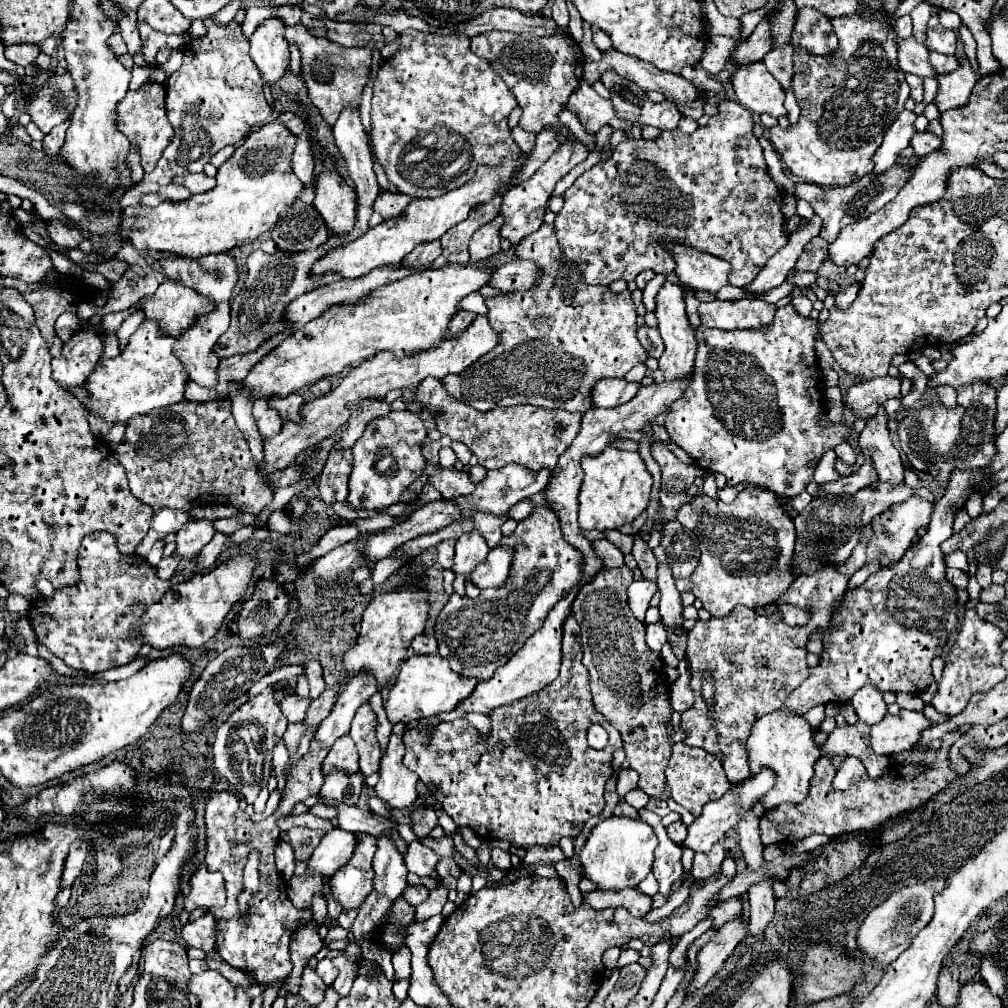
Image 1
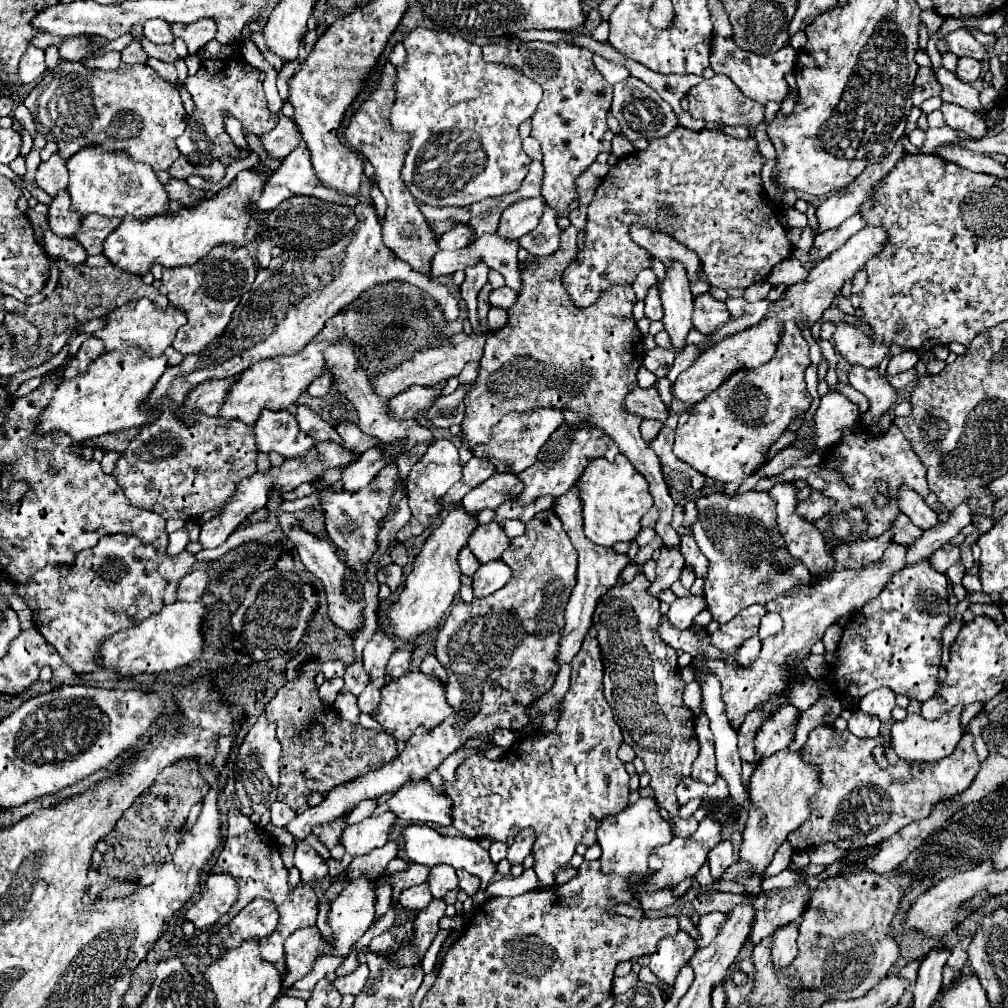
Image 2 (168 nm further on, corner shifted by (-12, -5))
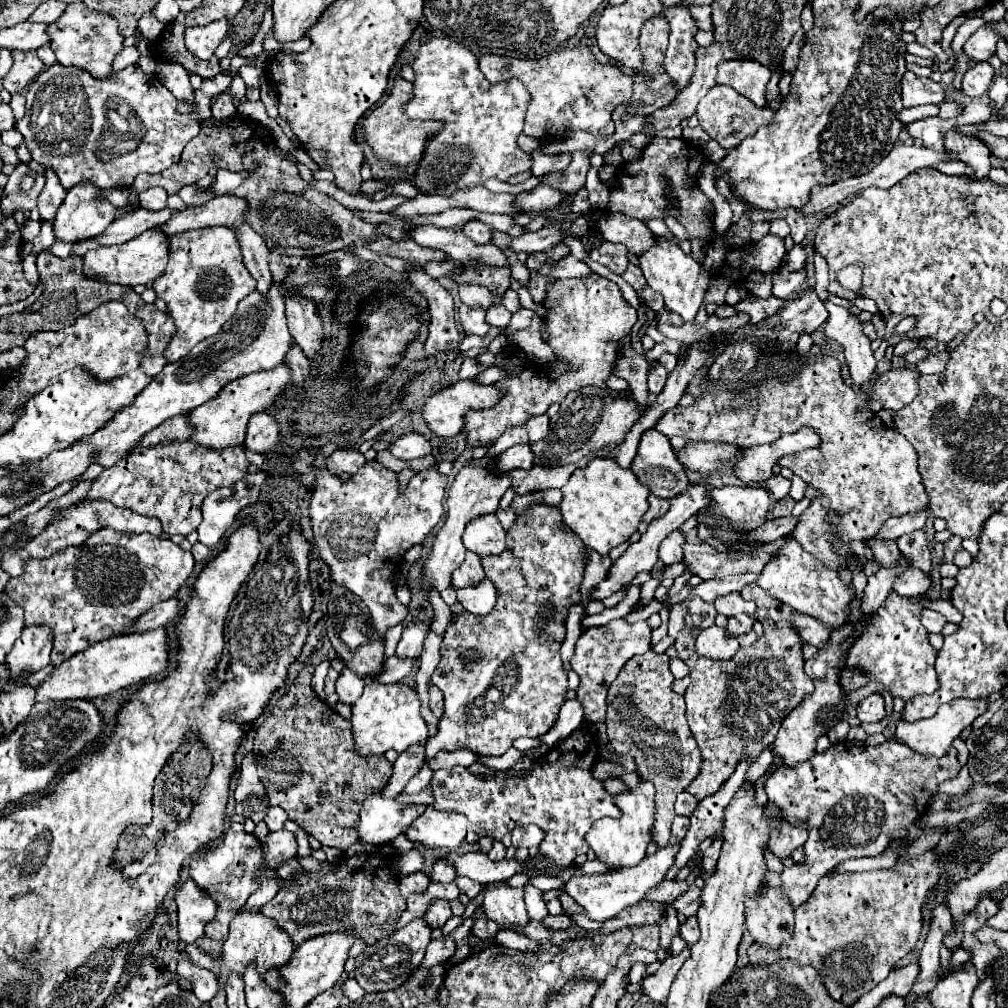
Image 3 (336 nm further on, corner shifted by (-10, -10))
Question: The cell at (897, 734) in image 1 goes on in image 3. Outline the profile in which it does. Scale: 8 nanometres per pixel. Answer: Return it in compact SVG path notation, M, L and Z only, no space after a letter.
M955 699L947 705L941 705L939 711L935 713L935 717L929 717L929 719L923 719L923 721L915 721L915 723L909 723L909 721L899 721L897 723L897 731L895 731L895 737L905 743L909 749L913 749L915 753L919 753L921 757L935 757L935 759L941 759L947 755L947 749L951 747L953 739L961 735L961 731L971 725L981 713L985 713L987 709L987 703L985 699Z

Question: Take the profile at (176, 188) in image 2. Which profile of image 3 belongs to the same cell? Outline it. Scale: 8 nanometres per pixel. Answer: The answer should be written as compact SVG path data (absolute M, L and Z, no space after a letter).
M151 187L143 193L139 193L139 201L141 201L141 207L145 209L153 209L153 211L159 211L167 205L167 191L163 187Z

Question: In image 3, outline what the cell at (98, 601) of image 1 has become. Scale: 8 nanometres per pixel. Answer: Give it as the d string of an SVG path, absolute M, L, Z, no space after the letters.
M101 529L95 537L87 539L87 545L55 553L55 557L49 557L47 561L27 561L23 577L11 579L5 593L25 611L25 625L47 625L53 629L51 663L59 667L65 659L87 649L91 643L133 629L141 615L181 589L181 585L189 579L193 565L195 561L191 551L181 551L171 539L159 539L151 533L127 535L113 529Z

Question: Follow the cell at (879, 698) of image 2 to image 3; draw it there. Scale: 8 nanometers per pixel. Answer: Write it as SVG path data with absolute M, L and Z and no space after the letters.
M869 695L857 705L857 717L861 723L873 723L881 721L885 717L885 701L881 695Z

